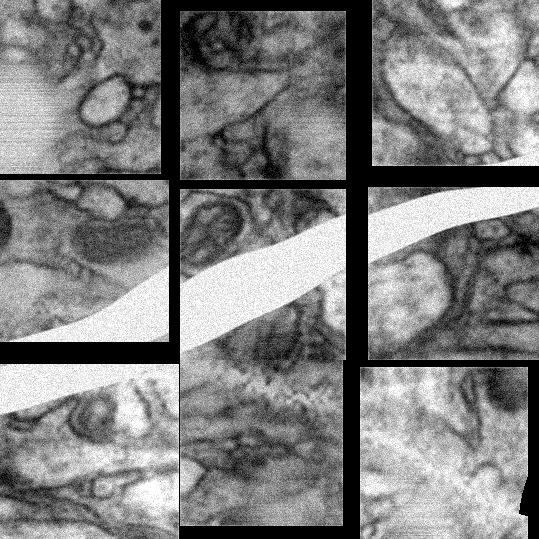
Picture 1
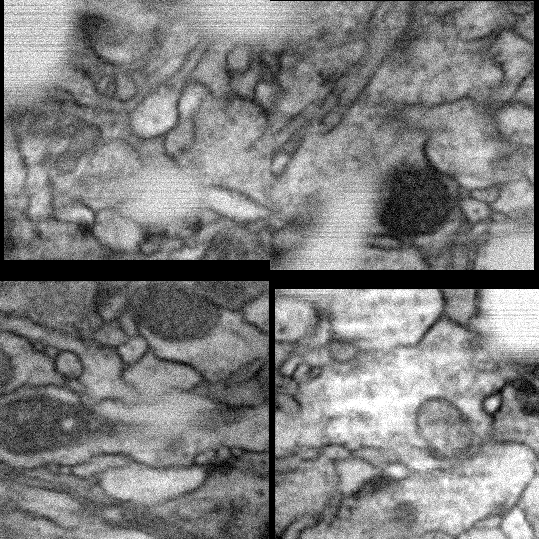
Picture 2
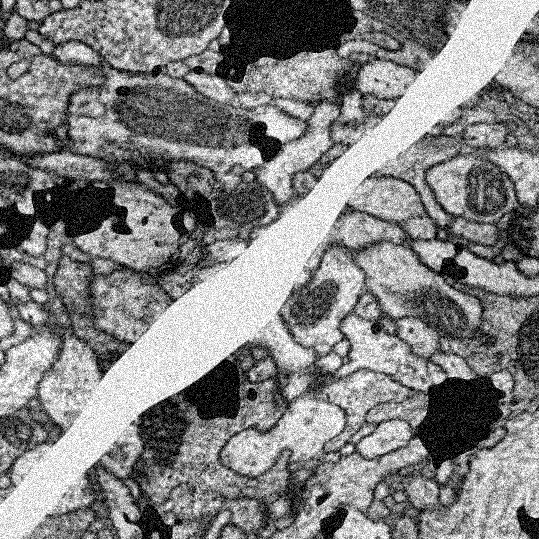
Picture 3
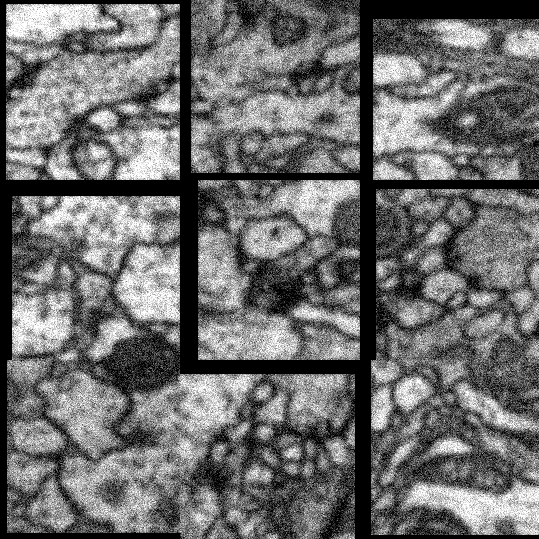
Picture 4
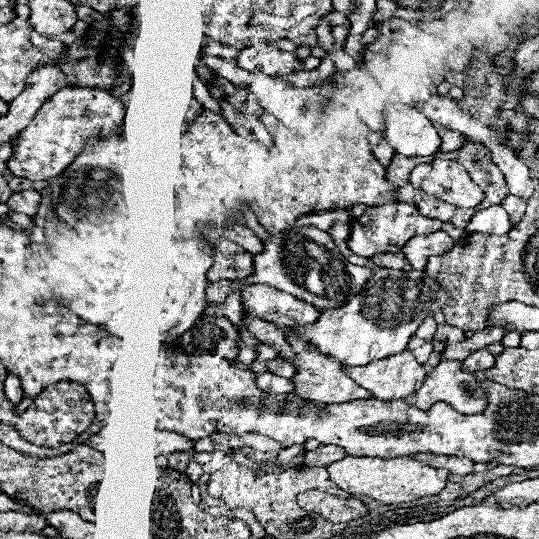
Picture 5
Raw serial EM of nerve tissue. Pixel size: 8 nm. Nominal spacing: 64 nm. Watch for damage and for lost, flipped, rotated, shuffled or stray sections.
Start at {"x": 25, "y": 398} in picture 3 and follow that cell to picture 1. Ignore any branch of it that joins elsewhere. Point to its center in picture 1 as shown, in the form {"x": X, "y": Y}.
{"x": 502, "y": 44}

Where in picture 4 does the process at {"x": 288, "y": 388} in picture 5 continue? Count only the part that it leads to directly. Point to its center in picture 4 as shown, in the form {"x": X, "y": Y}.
{"x": 251, "y": 144}

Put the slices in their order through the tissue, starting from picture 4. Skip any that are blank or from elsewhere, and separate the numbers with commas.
4, 2, 5, 1, 3

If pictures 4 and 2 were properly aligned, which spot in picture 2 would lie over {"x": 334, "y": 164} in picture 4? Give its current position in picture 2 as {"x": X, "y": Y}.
{"x": 204, "y": 372}

